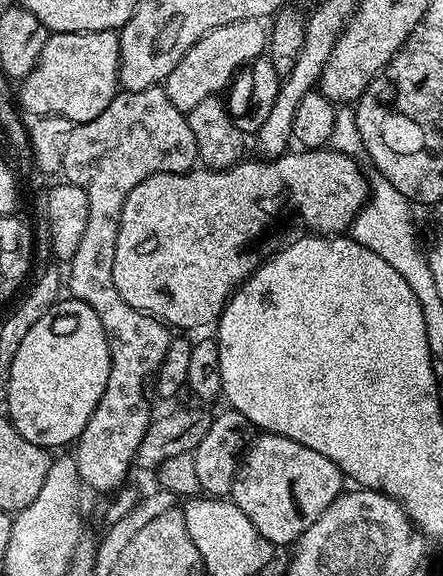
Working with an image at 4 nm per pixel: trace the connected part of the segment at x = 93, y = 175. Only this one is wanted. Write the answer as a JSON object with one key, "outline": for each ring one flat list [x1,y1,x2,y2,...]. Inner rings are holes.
{"outline":[[160,87,117,92,110,107,106,107,106,111,98,115,98,119,90,119,81,125,73,124,70,139,66,143,63,176,68,176,65,178,71,184,82,186,86,191,86,203,90,207,90,213,86,215,86,231,78,243,78,251,74,251,71,261,66,265,66,289,67,292,68,289,72,292,69,294,75,300,94,307,94,315,102,319,102,327,106,331,112,356,110,379,106,379,106,391,102,391,102,399,98,399,98,407,94,407,94,415,90,415,90,423,86,423,79,441,75,442,74,456,81,482,87,488,89,485,100,493,106,493,105,495,120,489,127,482,124,480,128,477,128,468,133,468,138,443,142,443,142,435,146,435,148,426,154,420,153,414,148,414,148,393,144,390,144,384,147,381,149,384,150,378,159,369,162,359,166,359,166,347,170,340,169,326,130,307,120,298,114,287,114,247,122,194,138,187,138,183,150,175,187,173,197,161,194,131,190,131,185,110,174,107,174,103,170,103,170,99]]}

